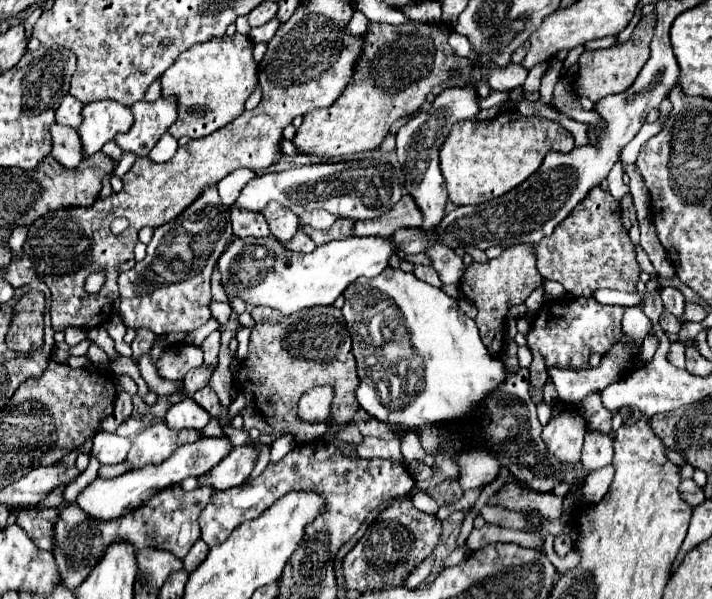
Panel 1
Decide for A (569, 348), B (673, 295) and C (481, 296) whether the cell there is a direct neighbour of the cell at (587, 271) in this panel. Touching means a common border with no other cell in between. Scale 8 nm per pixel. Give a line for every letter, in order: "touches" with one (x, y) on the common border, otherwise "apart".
A: touches (579, 296)
B: apart
C: touches (535, 263)

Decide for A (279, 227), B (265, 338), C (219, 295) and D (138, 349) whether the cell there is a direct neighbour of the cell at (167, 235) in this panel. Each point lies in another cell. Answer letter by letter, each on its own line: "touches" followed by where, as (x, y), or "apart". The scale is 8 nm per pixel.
A: apart
B: apart
C: touches (210, 280)
D: touches (148, 329)

